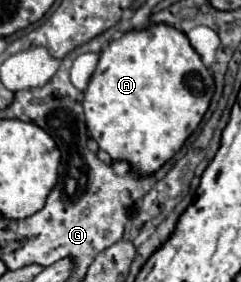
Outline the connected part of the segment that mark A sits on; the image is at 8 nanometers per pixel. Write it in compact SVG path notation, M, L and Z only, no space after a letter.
M153 24L143 30L125 32L103 48L97 70L87 86L83 112L91 138L97 140L99 148L105 150L115 162L127 160L141 176L159 170L173 154L183 146L191 132L199 126L203 114L209 108L215 82L201 62L201 56L191 48L187 36L167 24Z

